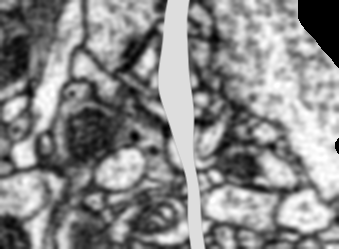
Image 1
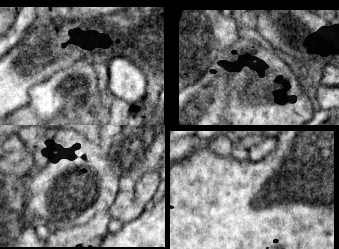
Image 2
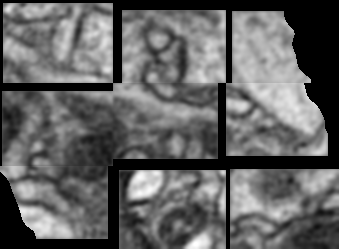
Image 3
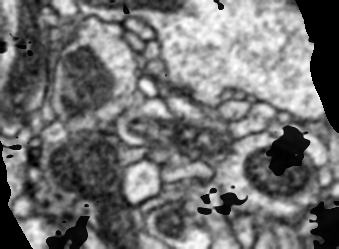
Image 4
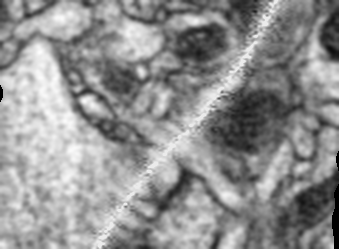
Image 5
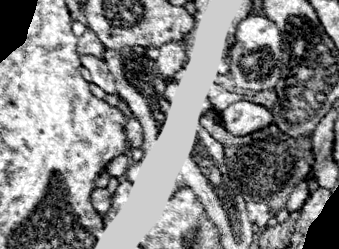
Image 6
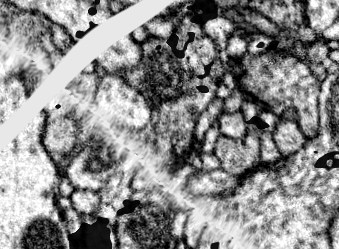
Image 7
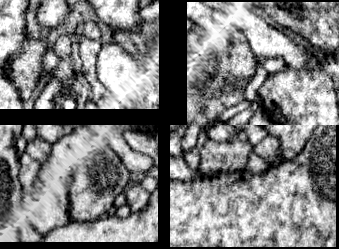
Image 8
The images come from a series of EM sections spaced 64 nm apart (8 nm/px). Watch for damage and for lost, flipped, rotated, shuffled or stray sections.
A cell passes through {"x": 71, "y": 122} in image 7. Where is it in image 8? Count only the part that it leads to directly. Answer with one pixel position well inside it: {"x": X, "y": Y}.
{"x": 26, "y": 71}

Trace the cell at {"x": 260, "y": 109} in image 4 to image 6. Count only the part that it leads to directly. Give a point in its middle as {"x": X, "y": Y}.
{"x": 88, "y": 44}

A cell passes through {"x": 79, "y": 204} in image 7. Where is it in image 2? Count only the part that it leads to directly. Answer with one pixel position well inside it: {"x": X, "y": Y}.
{"x": 21, "y": 163}

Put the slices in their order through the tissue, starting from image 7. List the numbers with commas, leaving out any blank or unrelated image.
7, 8, 1, 5, 3, 6, 2, 4

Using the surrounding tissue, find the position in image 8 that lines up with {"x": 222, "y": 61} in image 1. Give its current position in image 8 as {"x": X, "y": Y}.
{"x": 224, "y": 167}

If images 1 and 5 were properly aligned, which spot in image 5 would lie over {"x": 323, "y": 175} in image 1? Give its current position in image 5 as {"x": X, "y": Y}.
{"x": 45, "y": 50}

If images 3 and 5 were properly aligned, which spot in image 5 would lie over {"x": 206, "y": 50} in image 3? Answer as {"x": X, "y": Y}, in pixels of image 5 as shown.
{"x": 104, "y": 194}

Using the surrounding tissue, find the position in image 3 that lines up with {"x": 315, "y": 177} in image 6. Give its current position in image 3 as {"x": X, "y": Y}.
{"x": 36, "y": 180}

